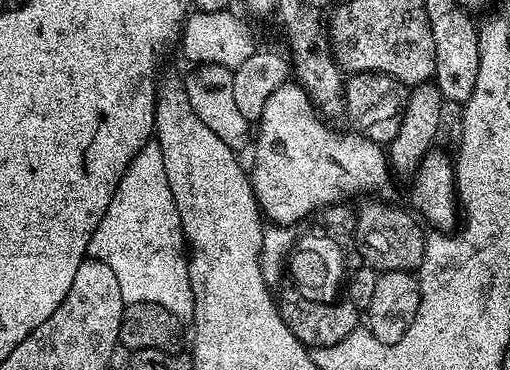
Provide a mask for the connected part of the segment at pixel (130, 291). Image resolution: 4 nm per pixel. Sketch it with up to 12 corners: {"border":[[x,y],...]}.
{"border":[[151,140],[92,232],[89,257],[183,320],[194,293],[164,152]]}

